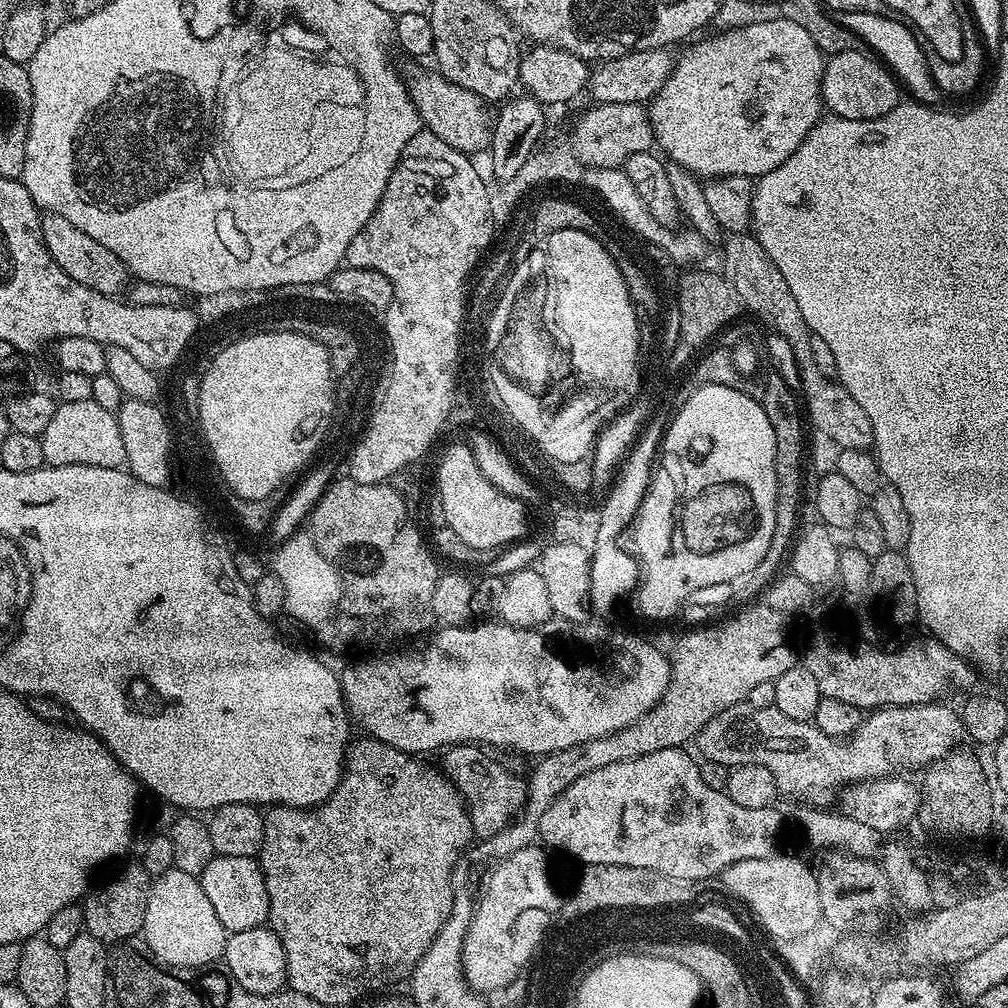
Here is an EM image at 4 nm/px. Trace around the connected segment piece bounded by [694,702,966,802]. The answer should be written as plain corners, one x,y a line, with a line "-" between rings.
746,702
730,706
710,718
700,732
694,737
694,744
700,747
701,757
704,760
713,760
724,764
729,770
740,764
761,764
774,774
776,791
781,797
793,796
796,800
804,802
820,802
837,795
850,784
861,784
864,780
879,780
892,778
897,774
904,774
907,768
923,770
934,761
940,760
957,747
960,739
965,739
966,733
961,720
961,713
954,707
947,708
944,702
931,704
907,704
904,708
885,706
875,709
871,714
865,715
860,722
860,731
851,737
841,738
822,734
815,723
807,720
786,718
775,706
759,708
750,706

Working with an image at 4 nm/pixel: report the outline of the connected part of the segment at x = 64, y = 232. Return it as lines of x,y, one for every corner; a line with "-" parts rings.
45,211
40,218
40,229
46,250
50,250
50,258
54,258
54,262
58,262
60,269
74,282
82,282
82,286
90,286
90,290
98,290
98,294
103,296
119,297
129,287
128,267
110,254
106,246
94,242
90,234
78,230
78,226
73,226
62,214

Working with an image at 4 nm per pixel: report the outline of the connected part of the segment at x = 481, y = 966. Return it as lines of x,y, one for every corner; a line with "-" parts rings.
543,847
523,848
499,861
487,873
486,883
476,901
476,913
472,915
470,930
462,946
462,966
468,985
476,992
489,994
499,988
509,987
512,981
512,964
508,964
508,924
516,920
516,912
528,915
557,911
554,878
548,872
550,859

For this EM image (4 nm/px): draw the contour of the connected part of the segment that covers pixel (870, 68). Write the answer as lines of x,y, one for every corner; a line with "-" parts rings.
862,50
842,51
827,59
820,96
831,115
864,121
884,117
900,103
902,92
894,74
873,55
870,56

